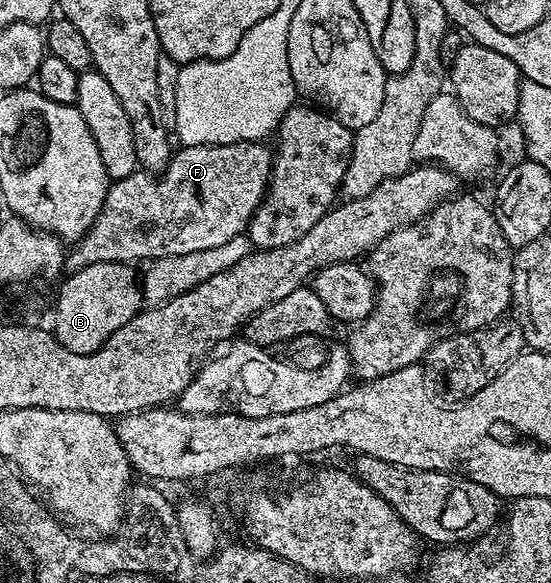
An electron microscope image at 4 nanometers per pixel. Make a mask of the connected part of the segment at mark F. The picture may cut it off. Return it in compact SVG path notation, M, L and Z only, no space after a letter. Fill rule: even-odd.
M246 140L240 144L180 147L158 175L137 170L129 174L129 178L114 181L105 194L101 214L93 222L91 229L81 239L74 241L72 248L75 249L66 253L66 271L80 272L85 266L93 266L97 262L150 262L181 254L193 254L197 250L213 250L213 246L221 246L232 238L244 235L253 214L267 195L267 183L271 180L273 152L267 146L263 142Z

